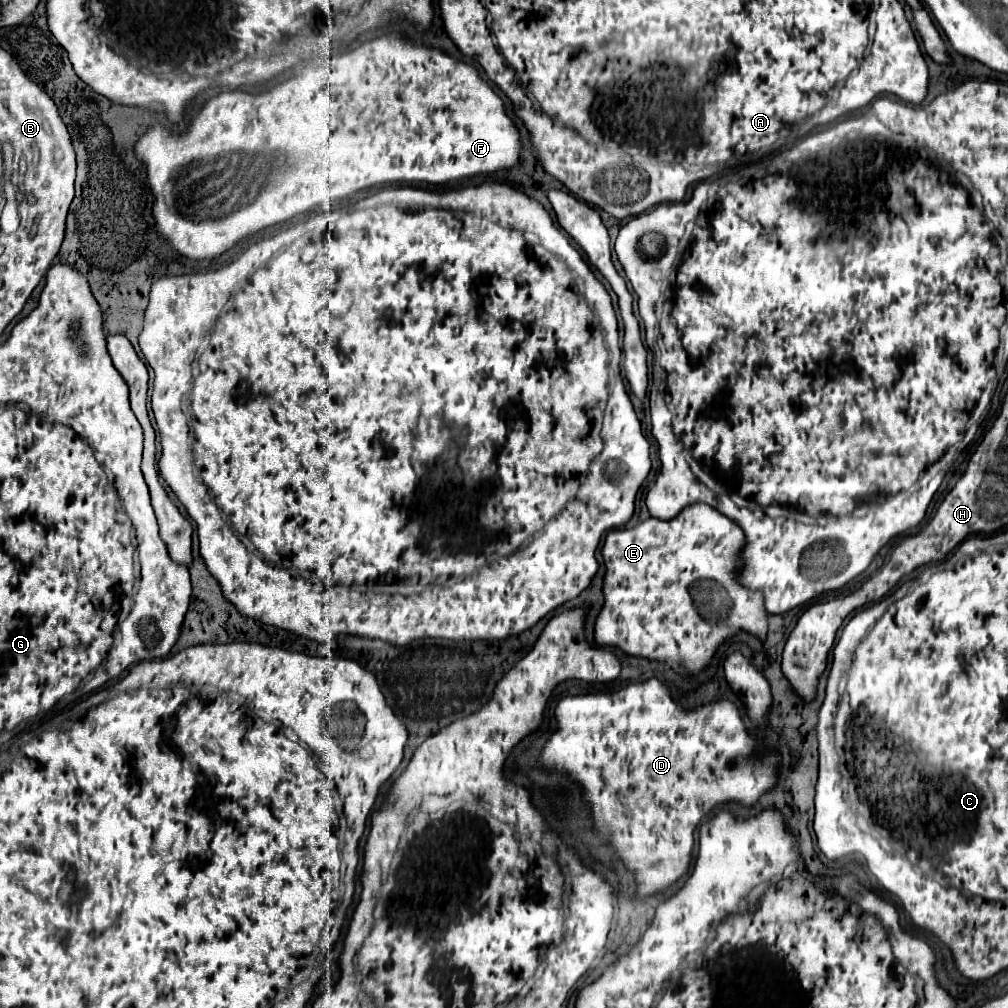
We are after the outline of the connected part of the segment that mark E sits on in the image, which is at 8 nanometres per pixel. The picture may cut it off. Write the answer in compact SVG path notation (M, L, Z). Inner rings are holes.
M702 503L686 507L670 521L650 517L635 527L612 529L606 535L602 549L608 569L604 575L606 603L594 627L596 643L602 647L620 647L628 655L670 661L673 667L688 667L691 674L697 675L712 659L718 645L736 635L740 629L764 639L768 613L762 597L736 583L738 551L742 543L744 533L740 527L714 507Z

